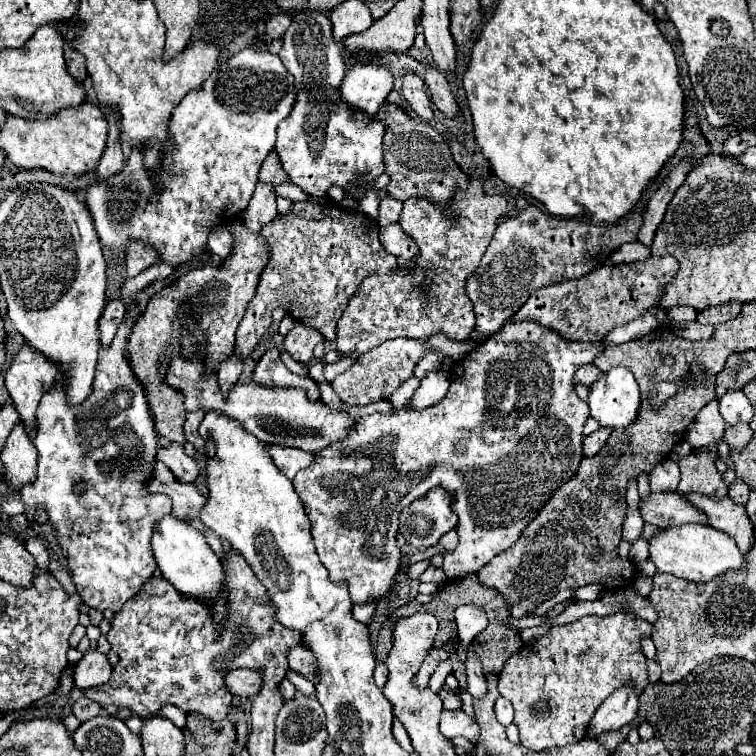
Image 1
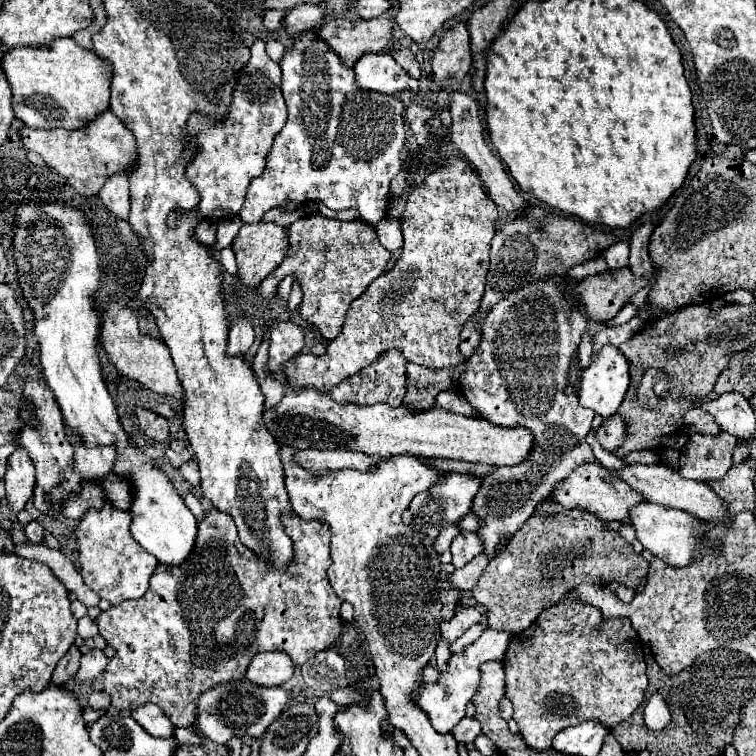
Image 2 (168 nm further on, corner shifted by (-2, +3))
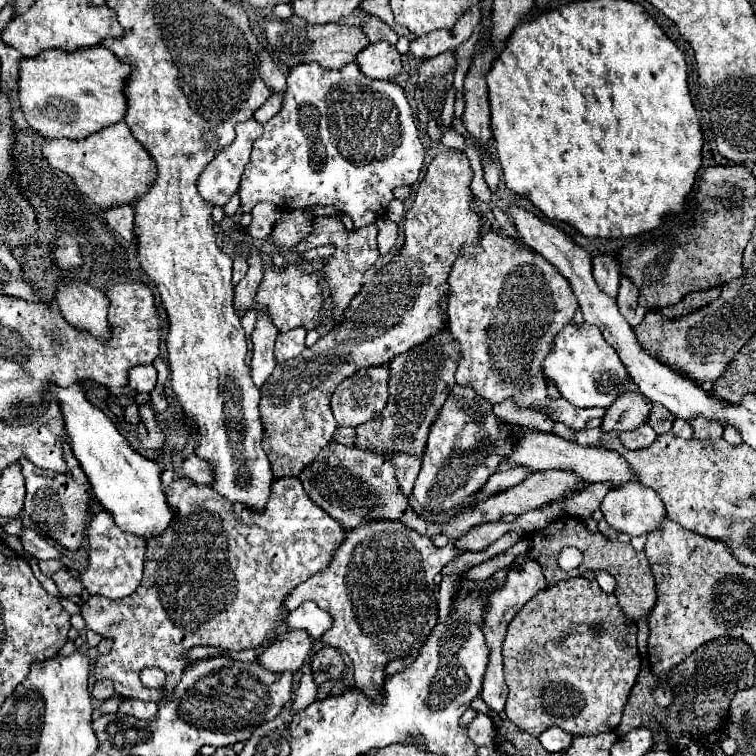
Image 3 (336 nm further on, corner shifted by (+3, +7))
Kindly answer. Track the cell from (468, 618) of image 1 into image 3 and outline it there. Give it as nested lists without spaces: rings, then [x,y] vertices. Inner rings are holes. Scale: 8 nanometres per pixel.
[[[477,714],[477,718],[469,724],[469,738],[477,746],[491,746],[495,742],[495,726],[493,720],[485,714]]]

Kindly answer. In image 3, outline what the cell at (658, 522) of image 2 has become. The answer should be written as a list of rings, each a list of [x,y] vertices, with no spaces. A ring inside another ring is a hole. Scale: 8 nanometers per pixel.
[[[625,482],[611,488],[601,502],[601,512],[609,526],[629,536],[645,536],[659,528],[665,518],[665,506],[657,492],[639,482]]]

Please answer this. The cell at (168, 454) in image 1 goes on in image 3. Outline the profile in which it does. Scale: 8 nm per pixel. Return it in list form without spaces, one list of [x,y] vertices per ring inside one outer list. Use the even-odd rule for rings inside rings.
[[[193,454],[183,462],[183,476],[195,484],[209,486],[213,482],[213,468],[209,468],[209,464],[203,458]]]

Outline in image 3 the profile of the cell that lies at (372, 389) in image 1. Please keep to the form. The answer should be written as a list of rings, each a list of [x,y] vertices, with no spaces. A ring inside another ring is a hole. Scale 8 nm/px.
[[[373,366],[373,368],[361,368],[357,374],[349,376],[331,396],[331,410],[339,426],[359,426],[369,420],[373,420],[373,414],[381,414],[381,410],[387,404],[387,378],[389,368],[387,366]]]

